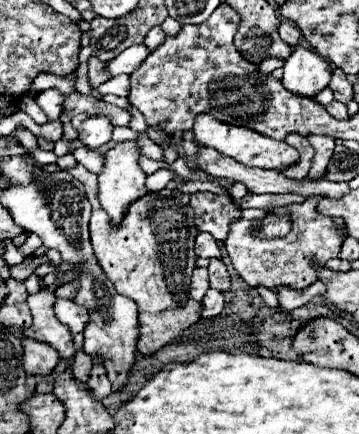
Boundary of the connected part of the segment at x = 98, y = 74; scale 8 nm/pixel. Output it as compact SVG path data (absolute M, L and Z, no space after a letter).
M90 56L90 60L88 60L88 74L90 74L90 84L94 88L110 78L108 72L106 72L106 66L96 56Z

